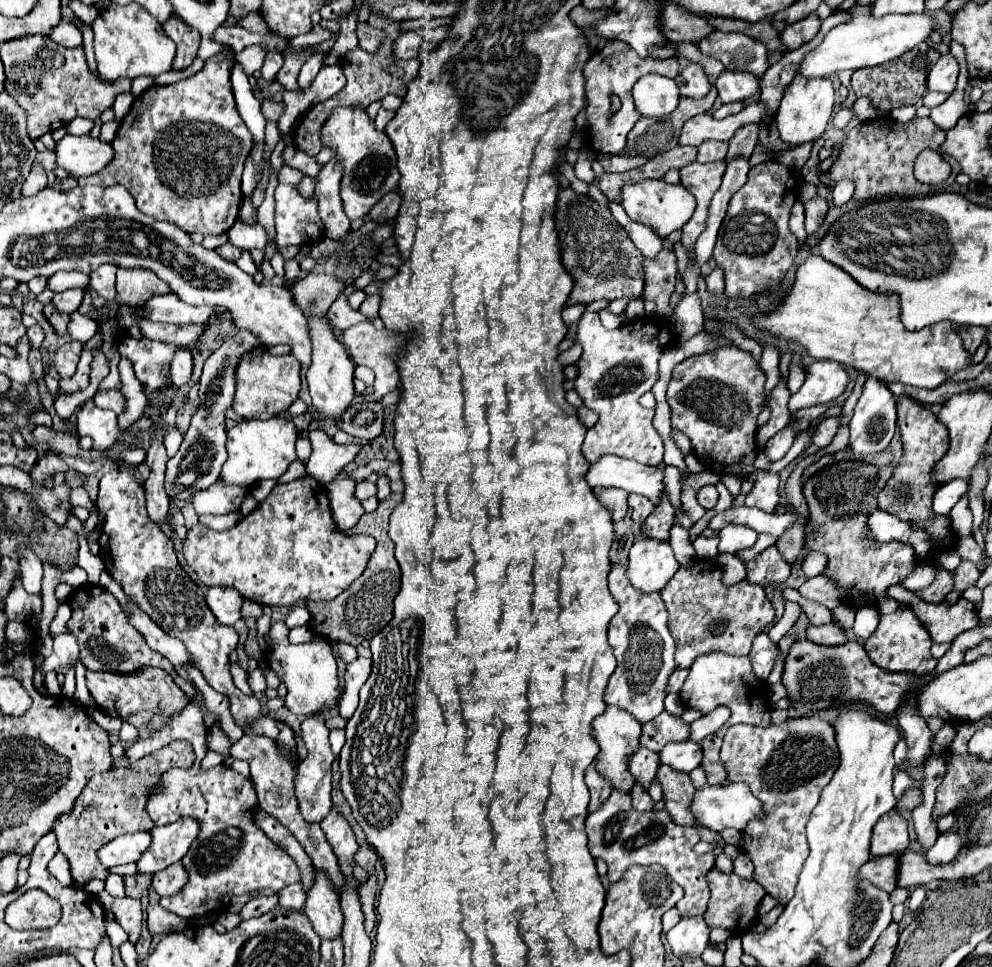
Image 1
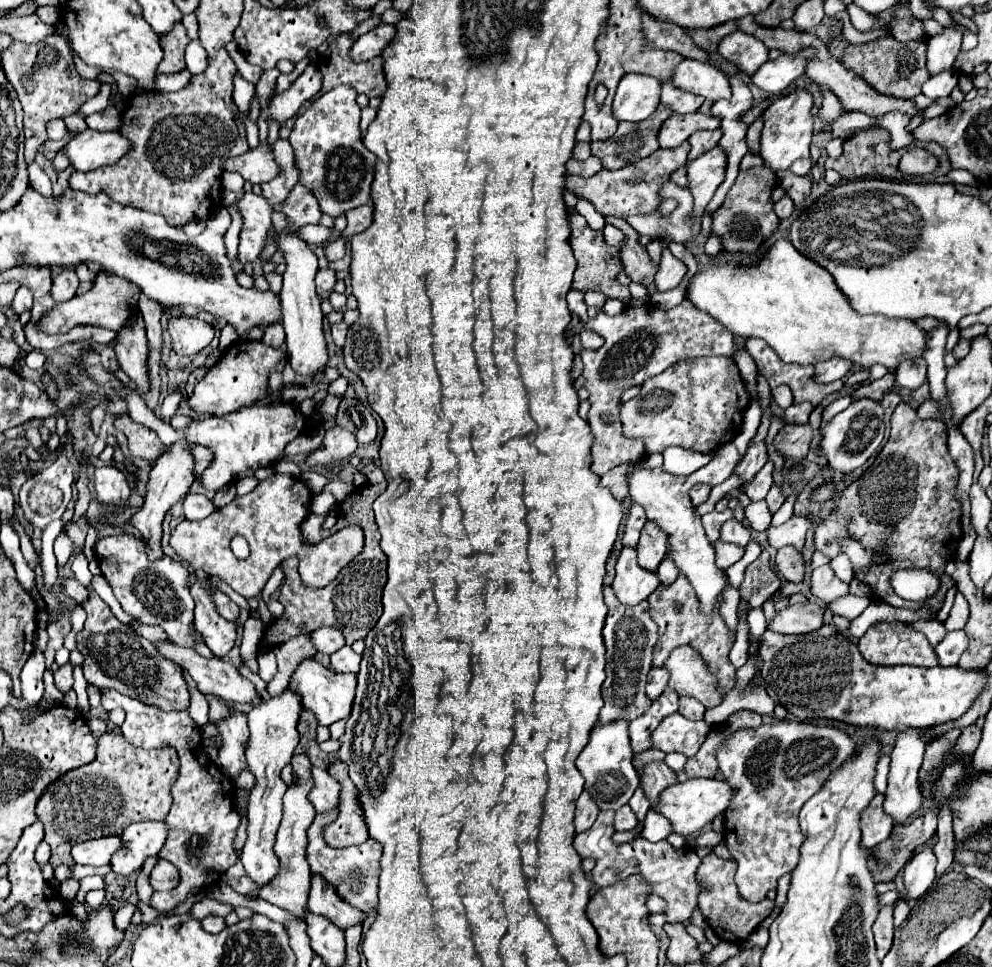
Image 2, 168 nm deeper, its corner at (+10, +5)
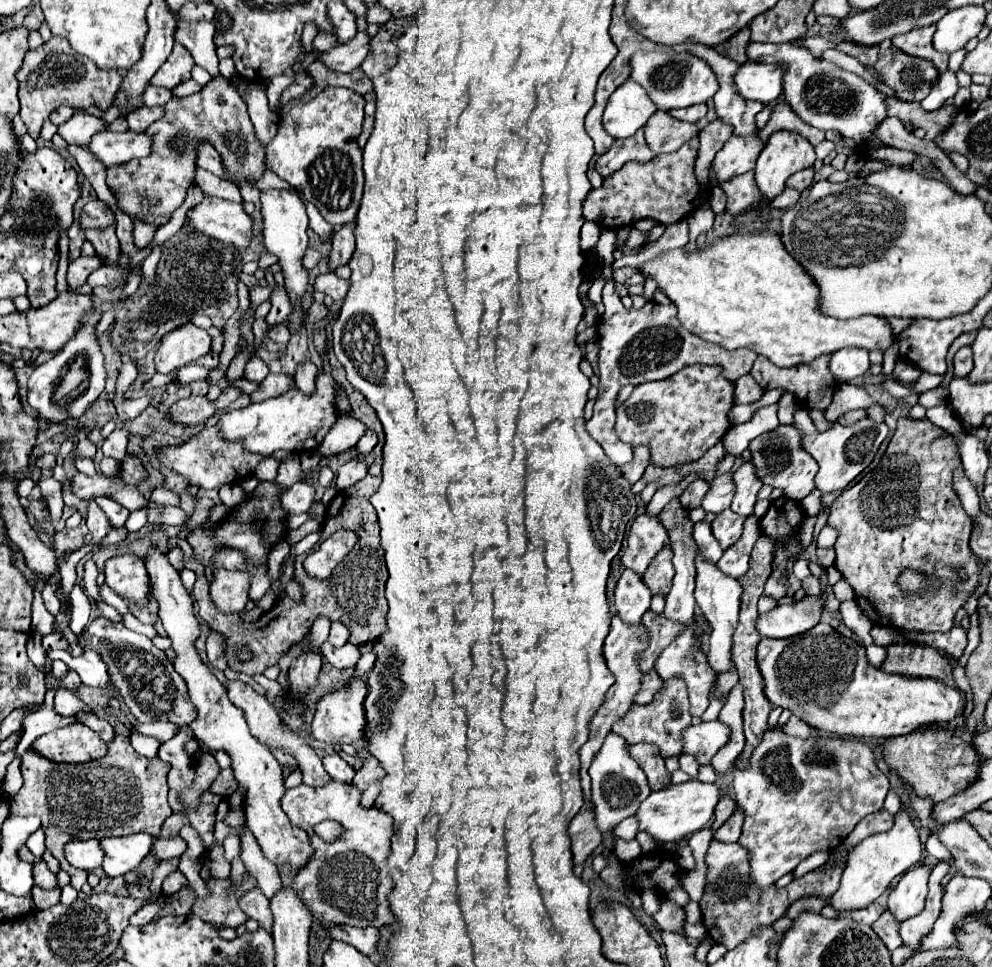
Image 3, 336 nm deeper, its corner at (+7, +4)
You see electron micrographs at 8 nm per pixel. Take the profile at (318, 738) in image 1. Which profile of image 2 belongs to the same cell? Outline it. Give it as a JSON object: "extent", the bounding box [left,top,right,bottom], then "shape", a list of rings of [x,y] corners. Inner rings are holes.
{"extent":[260,756,316,920],"shape":[[[294,756],[292,768],[298,780],[296,780],[296,786],[288,788],[284,794],[284,818],[274,842],[274,854],[278,856],[280,868],[278,868],[278,874],[270,880],[270,884],[266,884],[260,890],[260,898],[284,908],[298,920],[306,920],[306,902],[308,902],[308,890],[310,890],[310,868],[306,862],[306,844],[308,844],[306,830],[316,816],[314,806],[308,802],[308,792],[312,788],[312,776],[310,776],[312,764],[308,756]]]}

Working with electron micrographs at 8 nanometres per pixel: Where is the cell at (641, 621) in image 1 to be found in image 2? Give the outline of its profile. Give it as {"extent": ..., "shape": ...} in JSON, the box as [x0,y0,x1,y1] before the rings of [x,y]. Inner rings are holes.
{"extent":[598,588,658,724],"shape":[[[604,588],[604,602],[608,606],[606,626],[604,626],[604,646],[606,646],[606,680],[602,684],[604,706],[598,714],[598,724],[614,720],[634,720],[650,708],[650,700],[644,694],[646,674],[652,668],[652,650],[658,640],[658,626],[648,614],[648,602],[638,606],[622,606],[614,596],[612,588]]]}

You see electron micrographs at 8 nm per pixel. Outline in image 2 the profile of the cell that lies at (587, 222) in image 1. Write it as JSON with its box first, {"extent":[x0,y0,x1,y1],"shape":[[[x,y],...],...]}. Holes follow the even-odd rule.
{"extent":[568,214,630,302],"shape":[[[568,214],[570,218],[570,226],[572,226],[572,238],[570,238],[570,244],[572,244],[572,250],[574,250],[574,256],[576,256],[576,262],[578,262],[578,268],[574,272],[574,284],[572,288],[574,290],[596,290],[596,292],[604,292],[608,298],[618,298],[618,300],[624,300],[624,302],[630,302],[630,290],[626,286],[620,286],[618,280],[616,280],[616,274],[618,270],[622,268],[620,264],[620,254],[616,248],[608,246],[606,240],[604,240],[604,234],[602,232],[594,232],[584,216],[580,214]]]}

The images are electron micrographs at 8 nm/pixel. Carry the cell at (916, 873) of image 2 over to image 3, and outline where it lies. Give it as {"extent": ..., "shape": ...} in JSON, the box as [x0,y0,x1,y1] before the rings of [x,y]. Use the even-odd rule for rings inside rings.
{"extent":[887,863,933,921],"shape":[[[925,863],[909,869],[897,883],[895,891],[891,891],[887,909],[899,921],[905,921],[905,919],[917,915],[925,907],[925,899],[927,899],[927,891],[929,891],[927,881],[929,881],[931,869],[933,867],[925,865]]]}

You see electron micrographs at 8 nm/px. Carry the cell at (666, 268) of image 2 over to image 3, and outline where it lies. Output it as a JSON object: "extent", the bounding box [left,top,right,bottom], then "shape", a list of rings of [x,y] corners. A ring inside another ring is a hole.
{"extent":[583,137,707,229],"shape":[[[693,137],[689,145],[683,145],[675,153],[665,153],[649,163],[627,163],[621,171],[603,179],[599,189],[591,189],[583,201],[583,217],[595,221],[603,229],[615,229],[633,225],[639,219],[653,219],[655,223],[669,227],[681,217],[695,211],[707,193],[693,175],[693,163],[697,157],[699,141]]]}

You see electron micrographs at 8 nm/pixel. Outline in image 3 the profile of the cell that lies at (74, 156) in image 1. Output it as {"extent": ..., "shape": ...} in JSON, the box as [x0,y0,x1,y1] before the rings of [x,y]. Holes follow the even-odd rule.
{"extent":[87,129,151,167],"shape":[[[107,129],[93,137],[93,141],[87,145],[87,151],[93,153],[105,167],[111,167],[131,159],[147,157],[151,153],[151,139],[135,131],[115,133]]]}

